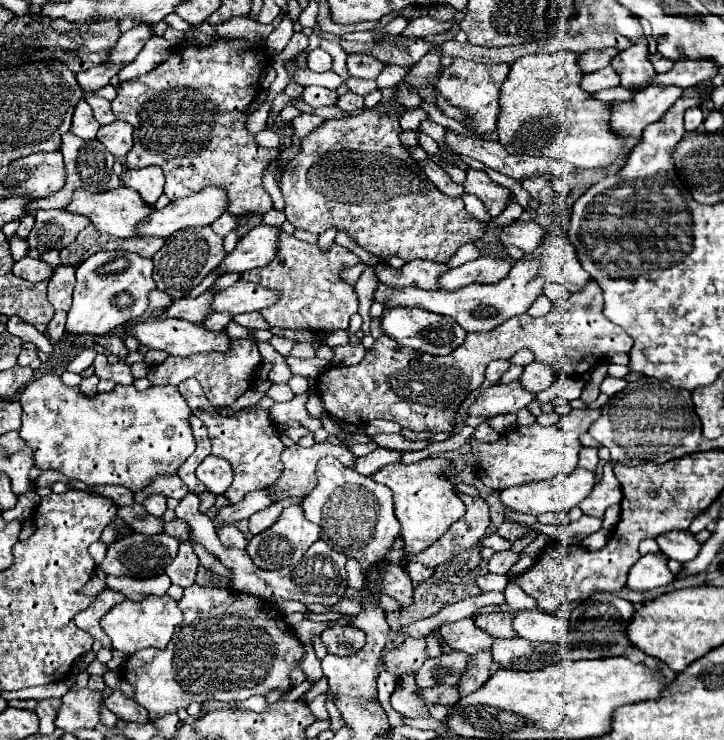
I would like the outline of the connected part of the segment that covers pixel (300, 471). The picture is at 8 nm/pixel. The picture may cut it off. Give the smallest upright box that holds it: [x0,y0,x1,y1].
[268,442,354,502]

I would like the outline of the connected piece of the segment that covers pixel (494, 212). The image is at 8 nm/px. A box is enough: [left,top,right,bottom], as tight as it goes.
[462,168,512,216]

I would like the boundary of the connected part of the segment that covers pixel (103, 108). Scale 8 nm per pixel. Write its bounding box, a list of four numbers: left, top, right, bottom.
[86,96,116,126]

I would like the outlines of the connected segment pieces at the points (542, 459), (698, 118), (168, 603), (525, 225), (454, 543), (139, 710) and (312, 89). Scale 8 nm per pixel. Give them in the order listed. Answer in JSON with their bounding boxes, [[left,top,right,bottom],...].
[[472,410,600,490],[684,106,704,132],[102,596,182,656],[498,220,546,254],[406,492,490,568],[104,690,148,724],[302,86,338,108]]

